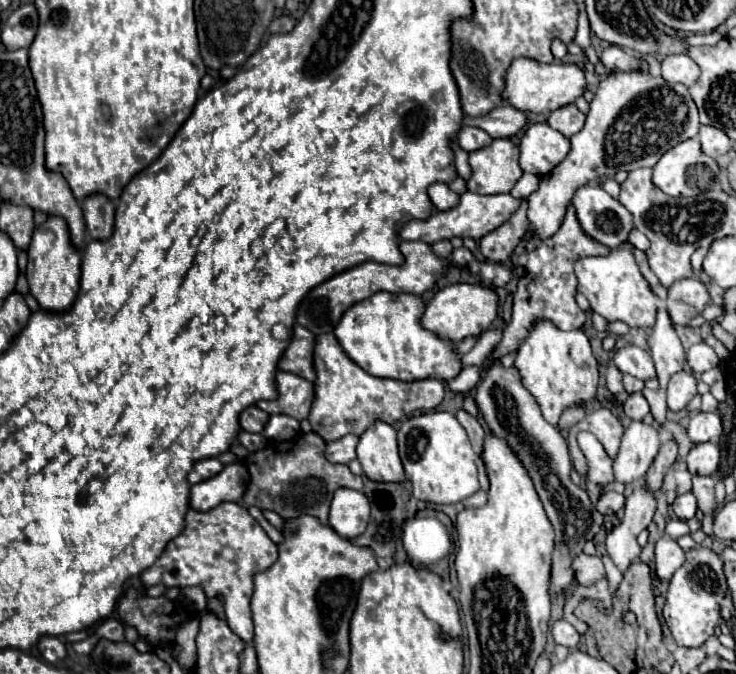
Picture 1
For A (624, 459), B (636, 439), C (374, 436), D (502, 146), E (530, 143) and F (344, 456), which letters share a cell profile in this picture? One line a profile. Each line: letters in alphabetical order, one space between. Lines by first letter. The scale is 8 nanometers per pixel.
A B
C
D
E
F

